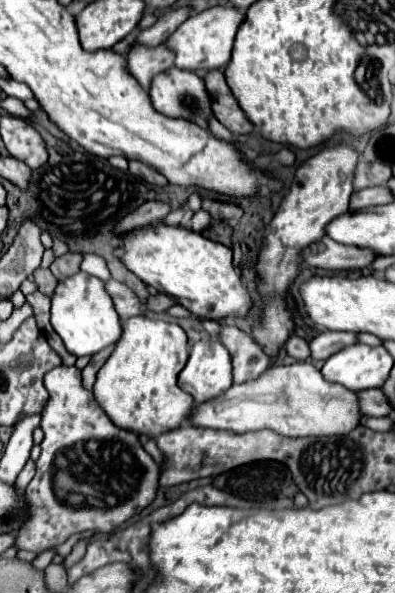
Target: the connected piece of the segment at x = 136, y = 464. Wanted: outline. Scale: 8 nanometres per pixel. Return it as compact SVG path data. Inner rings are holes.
M58 365L44 375L44 385L50 391L50 395L56 397L50 397L48 405L42 411L42 453L36 461L36 475L26 487L26 495L30 497L32 519L26 521L22 533L18 533L16 537L18 549L30 549L36 553L60 545L70 535L86 529L100 529L102 533L110 533L126 519L130 519L132 515L140 513L146 505L150 505L158 489L158 463L142 449L142 443L136 433L120 429L110 421L110 417L102 411L98 401L94 401L94 395L82 387L80 369Z

